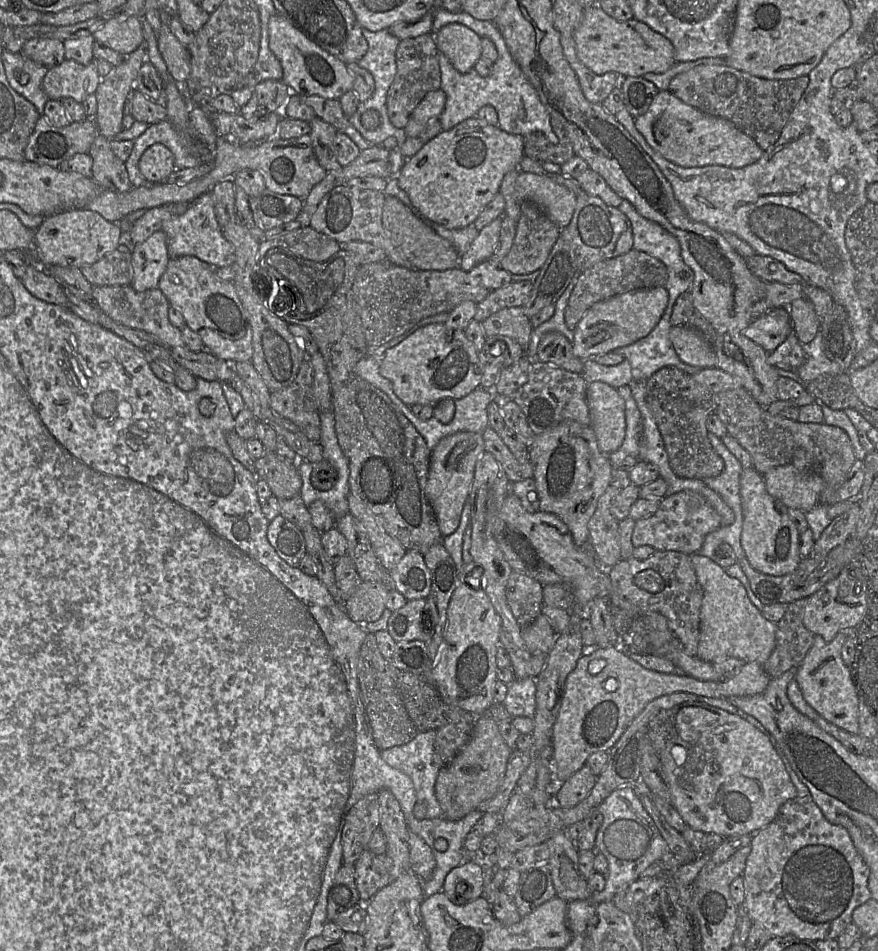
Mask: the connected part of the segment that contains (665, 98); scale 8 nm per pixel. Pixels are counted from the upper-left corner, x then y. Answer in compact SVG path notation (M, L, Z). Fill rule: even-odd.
M659 90L647 112L635 118L635 127L656 152L682 167L720 165L742 168L757 162L764 152L731 121L701 112L668 90Z

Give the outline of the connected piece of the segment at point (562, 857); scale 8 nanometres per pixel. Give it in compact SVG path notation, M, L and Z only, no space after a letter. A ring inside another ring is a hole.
M566 830L556 832L547 841L551 849L548 860L556 896L567 902L588 899L593 893L578 868L578 850Z

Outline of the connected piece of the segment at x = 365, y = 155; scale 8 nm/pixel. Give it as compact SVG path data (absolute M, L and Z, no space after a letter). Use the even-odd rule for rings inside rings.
M375 145L360 152L349 165L342 168L340 183L356 177L373 176L384 179L391 177L390 151Z

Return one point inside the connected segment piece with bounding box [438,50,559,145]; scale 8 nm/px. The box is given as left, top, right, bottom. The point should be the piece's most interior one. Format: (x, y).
(520, 112)

